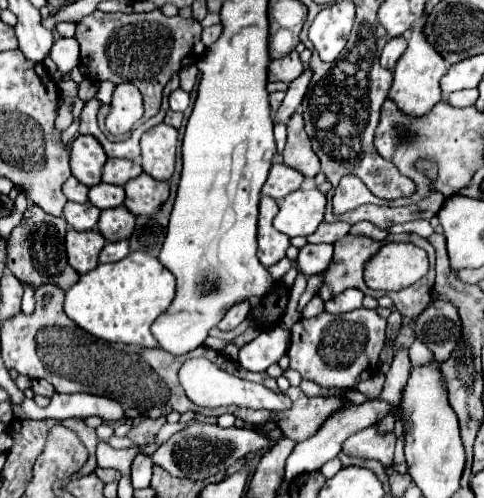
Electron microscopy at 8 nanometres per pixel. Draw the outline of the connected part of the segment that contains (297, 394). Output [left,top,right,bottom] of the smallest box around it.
[274,387,348,443]

